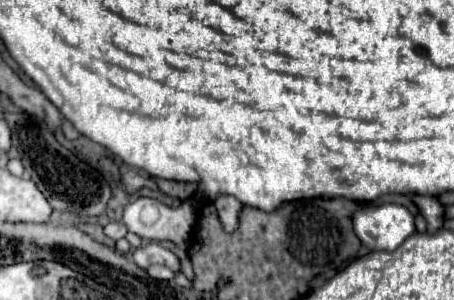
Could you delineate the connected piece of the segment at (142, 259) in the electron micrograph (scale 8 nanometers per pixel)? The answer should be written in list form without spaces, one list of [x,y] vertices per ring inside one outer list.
[[[156,241],[138,247],[138,249],[132,253],[132,259],[134,259],[134,263],[138,263],[138,267],[142,267],[142,269],[148,269],[150,265],[156,263],[156,265],[166,265],[166,267],[170,267],[172,271],[180,271],[180,261],[178,261],[178,257],[176,257],[170,249],[162,247],[162,245],[156,243]]]

